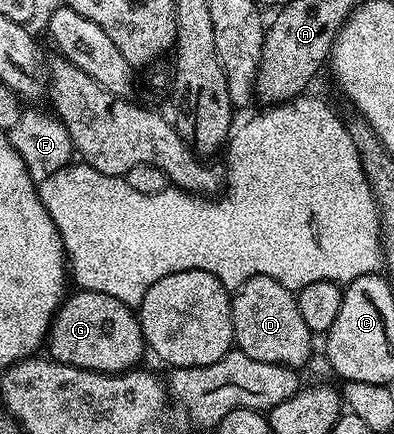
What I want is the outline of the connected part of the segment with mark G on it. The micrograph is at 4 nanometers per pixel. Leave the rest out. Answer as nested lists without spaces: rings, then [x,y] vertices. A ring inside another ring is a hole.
[[[79,289],[73,292],[63,299],[51,320],[46,343],[49,357],[60,364],[91,369],[93,372],[120,373],[137,367],[146,347],[135,311],[102,291]]]

